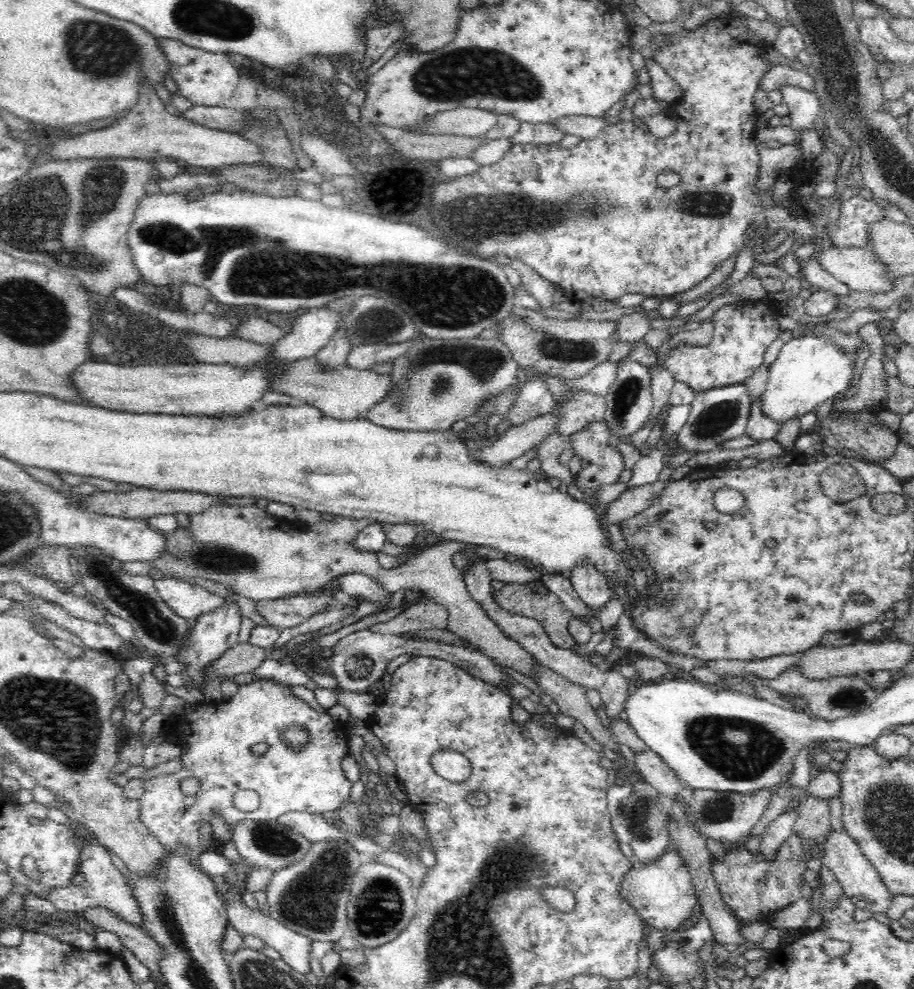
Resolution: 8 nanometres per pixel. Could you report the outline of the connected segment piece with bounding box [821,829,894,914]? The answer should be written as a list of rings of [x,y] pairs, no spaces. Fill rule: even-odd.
[[[833,829],[822,840],[824,855],[821,858],[821,864],[826,864],[834,872],[834,876],[836,876],[840,886],[844,889],[845,895],[850,897],[850,900],[858,908],[863,908],[876,914],[880,914],[880,912],[885,913],[894,896],[884,886],[881,876],[875,866],[866,858],[860,845],[845,831],[836,832]]]

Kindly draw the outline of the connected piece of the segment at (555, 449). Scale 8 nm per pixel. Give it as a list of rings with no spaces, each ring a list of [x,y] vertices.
[[[552,431],[537,448],[537,458],[541,462],[541,470],[546,477],[559,478],[560,488],[566,492],[567,484],[577,486],[575,474],[570,472],[570,467],[560,463],[558,457],[563,450],[569,448],[568,437],[561,435],[558,431]]]

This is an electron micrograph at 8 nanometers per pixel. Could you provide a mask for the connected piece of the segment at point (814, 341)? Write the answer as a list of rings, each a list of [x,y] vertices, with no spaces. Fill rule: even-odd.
[[[821,336],[793,338],[786,342],[778,359],[769,367],[765,391],[759,396],[763,413],[776,422],[801,418],[808,412],[816,412],[818,405],[844,392],[852,384],[854,369],[850,365],[853,354],[841,352],[841,348]]]

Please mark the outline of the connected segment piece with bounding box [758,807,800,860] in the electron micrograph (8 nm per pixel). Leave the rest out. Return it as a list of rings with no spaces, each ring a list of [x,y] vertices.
[[[789,808],[776,820],[771,822],[765,832],[762,834],[760,841],[759,853],[765,856],[767,860],[772,860],[778,852],[778,848],[792,836],[794,824],[798,820],[798,808]]]

